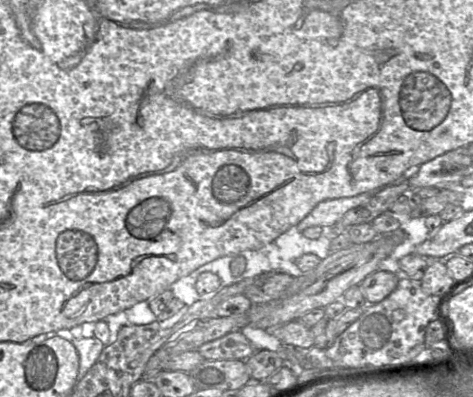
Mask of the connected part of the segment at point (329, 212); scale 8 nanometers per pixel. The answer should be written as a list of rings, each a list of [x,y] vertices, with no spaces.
[[[378,191],[322,201],[297,225],[297,228],[303,232],[311,226],[334,226],[349,210],[368,202]]]

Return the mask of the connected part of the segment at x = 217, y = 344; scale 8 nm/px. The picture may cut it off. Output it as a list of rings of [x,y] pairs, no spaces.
[[[234,331],[201,345],[197,351],[205,360],[247,360],[257,350],[241,331]]]

